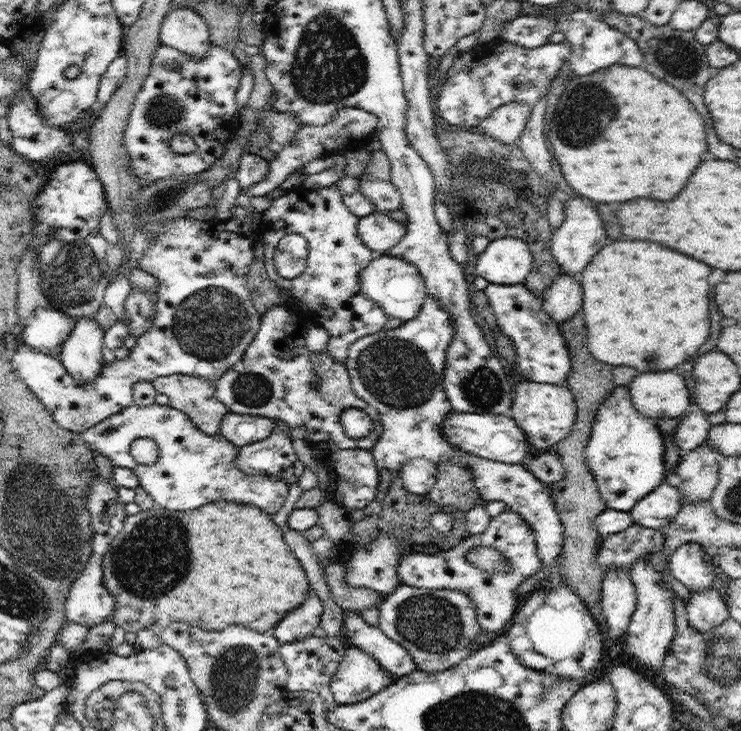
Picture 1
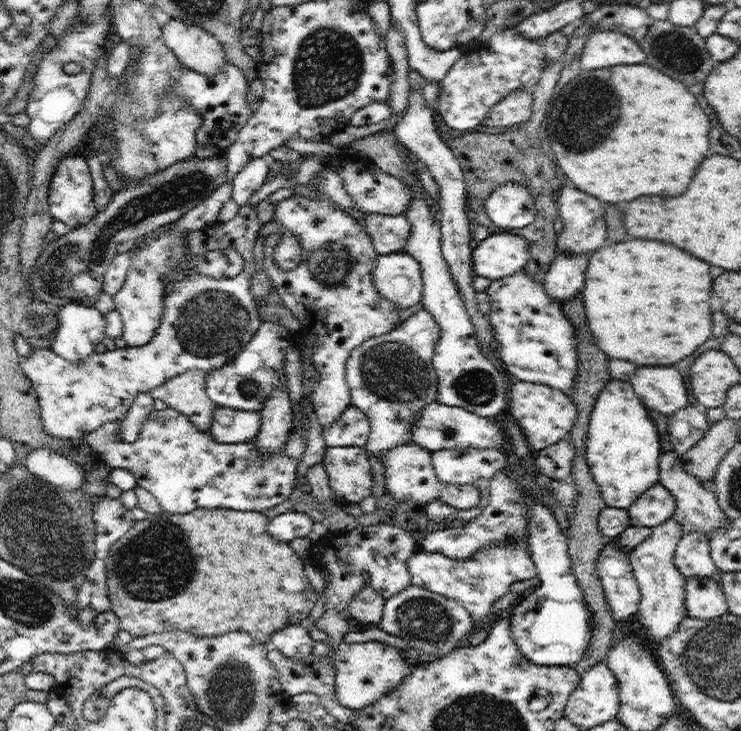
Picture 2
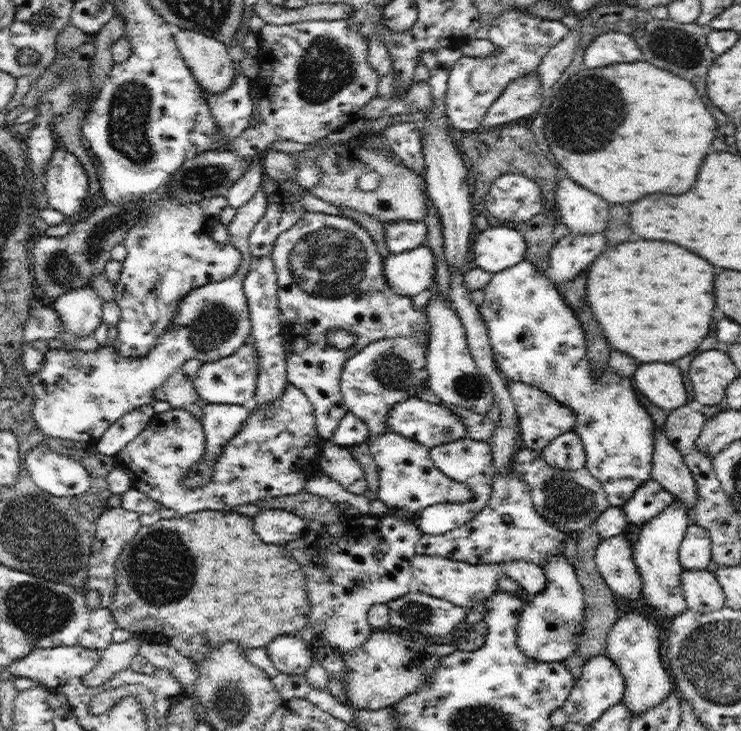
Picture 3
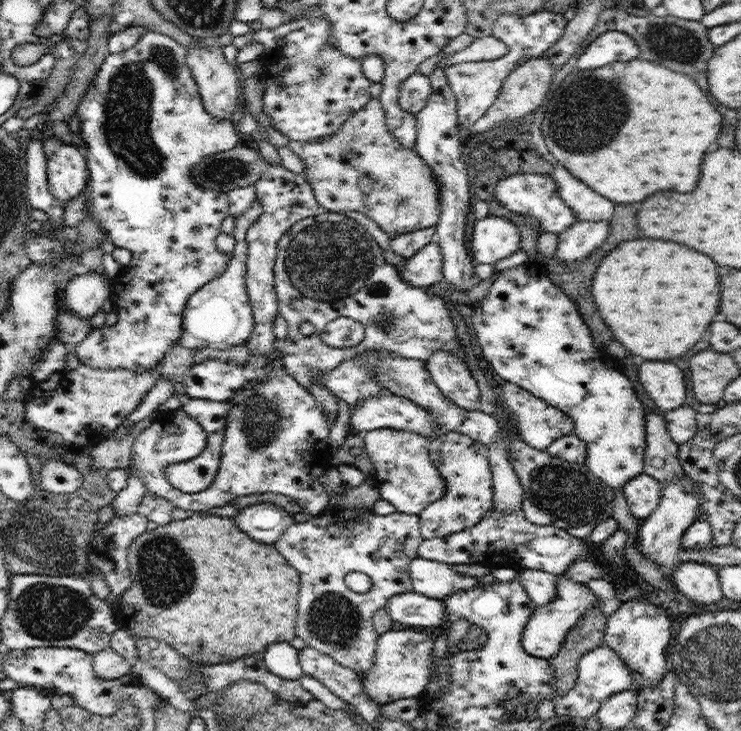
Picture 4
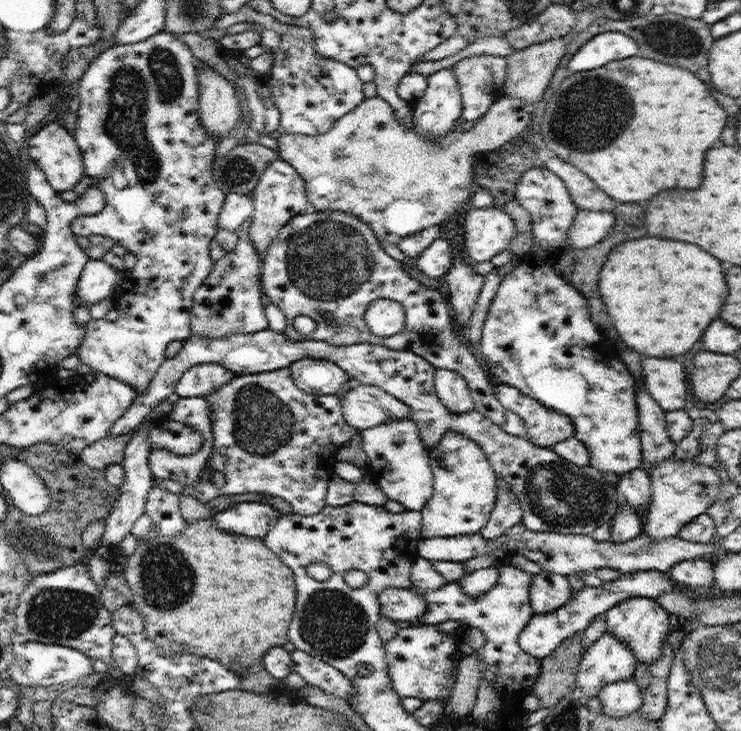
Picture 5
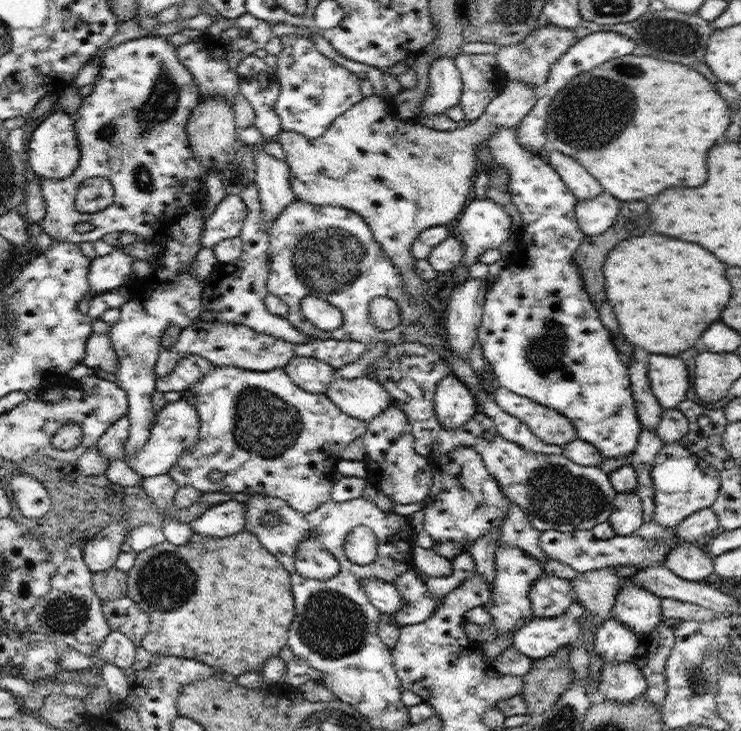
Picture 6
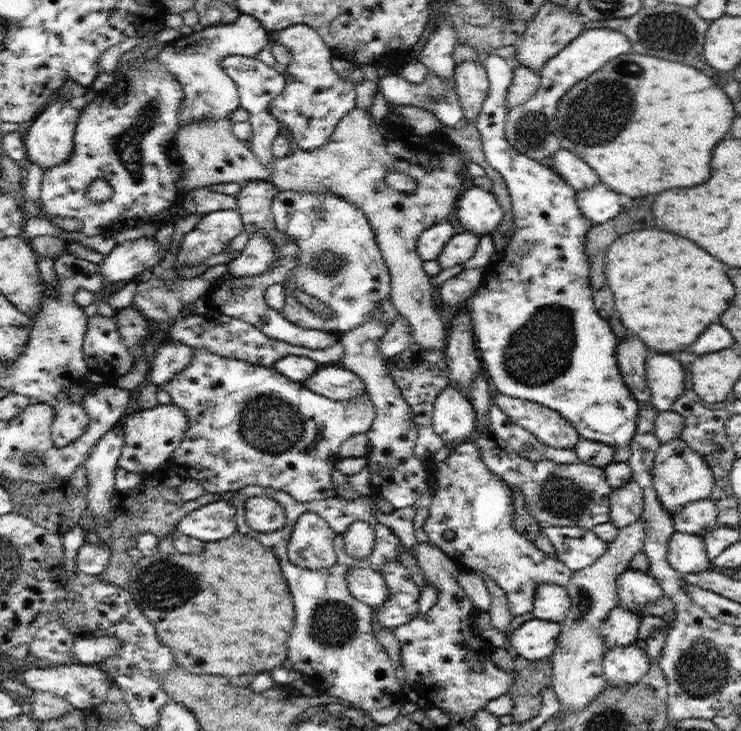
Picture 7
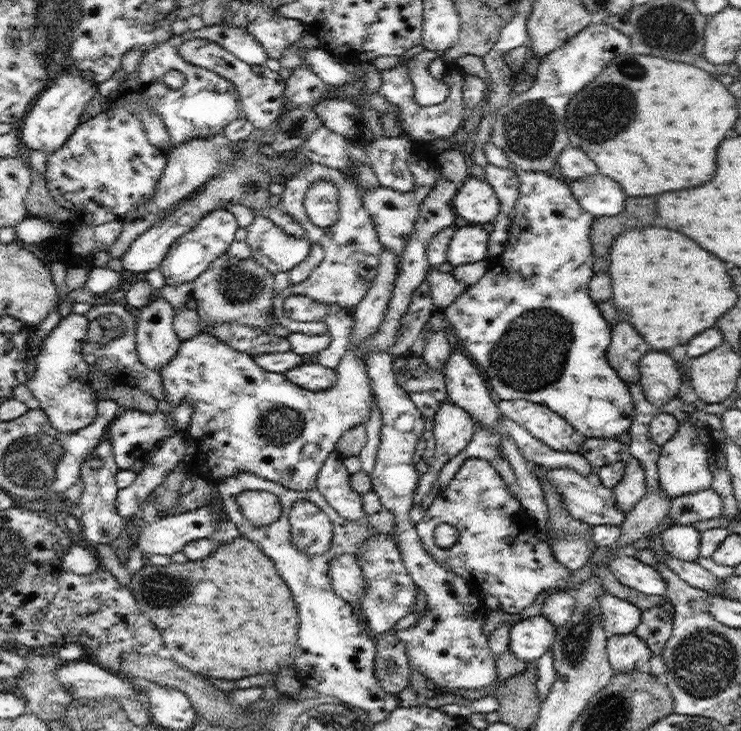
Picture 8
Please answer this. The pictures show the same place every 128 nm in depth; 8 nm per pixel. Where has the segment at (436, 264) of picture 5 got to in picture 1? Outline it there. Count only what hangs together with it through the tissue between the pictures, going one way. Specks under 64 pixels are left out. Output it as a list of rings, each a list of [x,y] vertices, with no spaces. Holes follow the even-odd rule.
[[[375,255],[370,264],[359,274],[362,292],[374,300],[386,312],[388,318],[400,319],[404,325],[412,322],[418,315],[429,294],[418,269],[406,260],[389,255]]]

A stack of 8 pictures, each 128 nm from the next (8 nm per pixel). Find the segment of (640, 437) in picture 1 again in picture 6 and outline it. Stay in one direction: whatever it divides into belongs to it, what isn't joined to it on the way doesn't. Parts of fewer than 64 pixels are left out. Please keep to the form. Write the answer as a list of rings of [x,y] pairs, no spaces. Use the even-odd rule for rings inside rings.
[[[497,128],[486,146],[491,157],[509,172],[508,192],[521,214],[522,226],[510,265],[489,287],[485,296],[477,335],[483,356],[491,364],[500,387],[566,416],[576,427],[578,438],[593,444],[602,459],[629,459],[638,446],[642,426],[626,360],[620,360],[620,352],[616,350],[610,332],[602,326],[598,310],[585,291],[582,275],[574,263],[574,252],[585,237],[576,221],[577,199],[548,163],[518,142],[515,128]]]

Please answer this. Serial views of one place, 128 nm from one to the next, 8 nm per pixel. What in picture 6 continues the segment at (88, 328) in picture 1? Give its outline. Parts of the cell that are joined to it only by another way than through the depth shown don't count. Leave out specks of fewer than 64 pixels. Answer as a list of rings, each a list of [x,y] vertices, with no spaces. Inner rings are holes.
[[[115,248],[107,256],[91,260],[87,274],[91,294],[114,290],[132,279],[132,265],[137,259],[125,254],[123,249]]]

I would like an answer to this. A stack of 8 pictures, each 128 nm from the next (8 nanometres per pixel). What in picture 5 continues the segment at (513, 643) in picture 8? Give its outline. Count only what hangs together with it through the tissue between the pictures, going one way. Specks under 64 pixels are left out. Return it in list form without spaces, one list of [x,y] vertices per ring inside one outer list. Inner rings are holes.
[[[660,570],[624,573],[616,580],[604,581],[600,588],[585,584],[577,593],[572,592],[569,602],[562,608],[542,614],[534,614],[519,636],[520,648],[533,657],[542,660],[549,657],[562,644],[562,641],[574,635],[582,634],[595,617],[604,614],[615,604],[631,596],[645,596],[646,598],[656,599],[662,593],[678,591],[677,584],[678,582],[668,572]]]

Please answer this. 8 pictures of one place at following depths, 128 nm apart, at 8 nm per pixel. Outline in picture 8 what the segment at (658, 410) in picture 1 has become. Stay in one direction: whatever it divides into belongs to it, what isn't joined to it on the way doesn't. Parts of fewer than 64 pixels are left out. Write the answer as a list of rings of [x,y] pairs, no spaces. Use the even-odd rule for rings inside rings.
[[[648,352],[640,359],[639,369],[639,384],[646,398],[659,409],[678,396],[683,376],[676,362],[668,354]]]

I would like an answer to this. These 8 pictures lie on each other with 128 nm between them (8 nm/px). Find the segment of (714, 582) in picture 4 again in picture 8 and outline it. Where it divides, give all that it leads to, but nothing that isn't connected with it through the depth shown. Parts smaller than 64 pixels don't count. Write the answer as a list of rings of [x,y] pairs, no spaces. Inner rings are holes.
[[[674,524],[663,530],[659,537],[661,538],[663,549],[678,560],[694,562],[700,555],[701,534],[692,525],[680,526],[679,524]]]

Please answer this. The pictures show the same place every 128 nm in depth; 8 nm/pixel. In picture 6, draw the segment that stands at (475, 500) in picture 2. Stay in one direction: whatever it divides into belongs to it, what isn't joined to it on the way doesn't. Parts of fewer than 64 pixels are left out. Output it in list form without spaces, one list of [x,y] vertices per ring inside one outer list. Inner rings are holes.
[[[393,402],[384,412],[370,420],[361,438],[365,444],[364,462],[368,470],[368,483],[400,504],[416,504],[429,495],[433,485],[432,466],[429,459],[416,452],[411,424],[404,412]]]

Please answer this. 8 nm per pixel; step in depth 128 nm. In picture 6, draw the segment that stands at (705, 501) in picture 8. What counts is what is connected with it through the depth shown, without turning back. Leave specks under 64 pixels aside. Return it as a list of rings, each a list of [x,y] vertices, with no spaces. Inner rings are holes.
[[[709,506],[682,520],[676,527],[675,536],[688,542],[705,543],[717,531],[720,531],[719,522]]]

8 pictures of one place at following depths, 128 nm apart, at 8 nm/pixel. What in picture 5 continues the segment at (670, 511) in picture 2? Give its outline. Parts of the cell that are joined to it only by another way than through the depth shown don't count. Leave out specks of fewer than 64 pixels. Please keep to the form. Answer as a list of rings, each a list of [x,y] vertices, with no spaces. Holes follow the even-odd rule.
[[[638,468],[620,475],[616,490],[640,515],[647,512],[651,503],[651,478],[646,469]]]

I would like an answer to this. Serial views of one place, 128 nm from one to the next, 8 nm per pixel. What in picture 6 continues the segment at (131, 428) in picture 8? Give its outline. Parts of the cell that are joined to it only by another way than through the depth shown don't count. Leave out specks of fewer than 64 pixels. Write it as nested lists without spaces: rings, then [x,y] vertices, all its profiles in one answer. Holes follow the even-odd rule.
[[[186,399],[169,402],[164,408],[156,413],[155,423],[150,429],[150,438],[144,448],[135,456],[126,456],[126,464],[136,471],[139,476],[154,477],[160,474],[169,474],[170,469],[178,463],[180,455],[191,446],[198,444],[200,419],[193,404]]]

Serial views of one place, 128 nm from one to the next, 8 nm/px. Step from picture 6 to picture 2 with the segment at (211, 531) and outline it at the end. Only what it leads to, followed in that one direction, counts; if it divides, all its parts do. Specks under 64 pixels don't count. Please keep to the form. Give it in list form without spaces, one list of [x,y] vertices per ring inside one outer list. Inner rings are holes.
[[[290,510],[270,519],[267,528],[274,538],[289,543],[294,538],[307,537],[313,522],[307,513]]]

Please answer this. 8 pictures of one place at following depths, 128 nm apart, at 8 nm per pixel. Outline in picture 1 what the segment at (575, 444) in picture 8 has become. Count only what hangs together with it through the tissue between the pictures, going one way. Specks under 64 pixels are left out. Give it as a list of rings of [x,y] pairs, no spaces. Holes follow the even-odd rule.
[[[525,379],[514,384],[511,417],[527,434],[533,450],[539,453],[569,436],[577,419],[577,404],[568,386]]]

